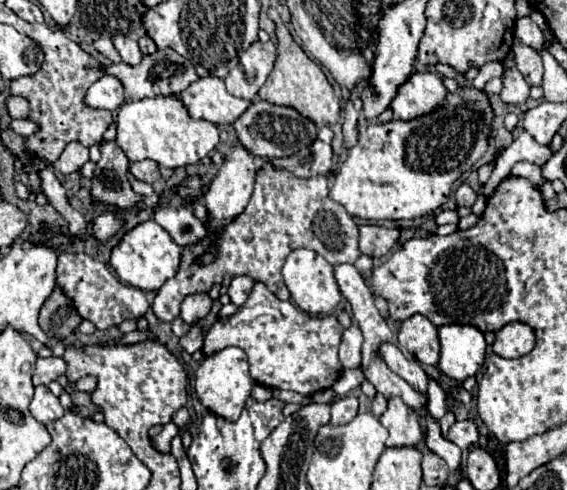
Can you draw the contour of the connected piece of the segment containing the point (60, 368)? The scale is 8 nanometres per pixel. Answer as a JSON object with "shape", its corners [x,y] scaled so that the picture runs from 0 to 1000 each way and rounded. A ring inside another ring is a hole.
{"shape":[[[67,731],[63,739],[63,755],[60,755],[60,784],[88,784],[92,776],[99,776],[102,767],[109,767],[116,759],[116,739],[113,731]]]}

